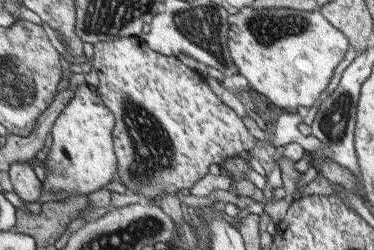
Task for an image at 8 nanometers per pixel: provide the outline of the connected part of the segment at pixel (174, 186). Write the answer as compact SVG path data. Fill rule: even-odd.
M141 36L97 43L93 63L101 80L98 87L100 95L116 114L117 127L114 135L120 163L120 180L128 191L139 194L143 200L159 202L159 196L176 194L183 188L190 189L209 172L211 164L220 166L226 160L257 146L257 140L247 130L245 122L215 96L215 92L195 70L181 64L173 56L155 52Z

